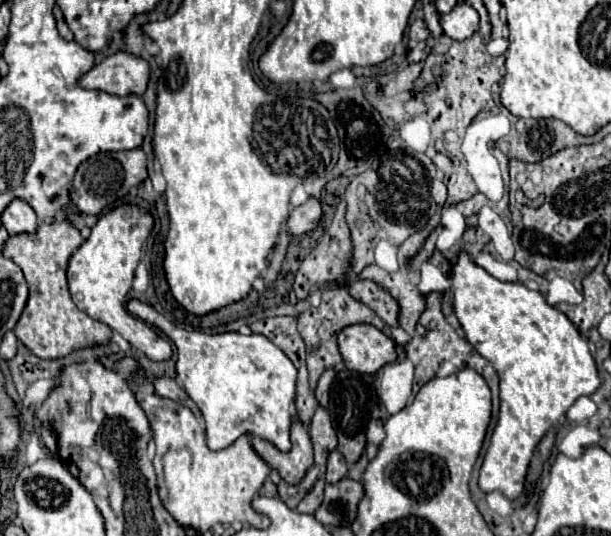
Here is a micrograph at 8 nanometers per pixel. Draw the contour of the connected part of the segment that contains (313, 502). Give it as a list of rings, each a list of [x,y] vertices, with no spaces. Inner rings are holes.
[[[323,479],[317,481],[315,487],[301,499],[297,511],[299,511],[299,513],[309,513],[309,515],[313,515],[313,513],[319,509],[321,501],[323,501],[323,487],[325,487],[325,481],[323,481]]]

